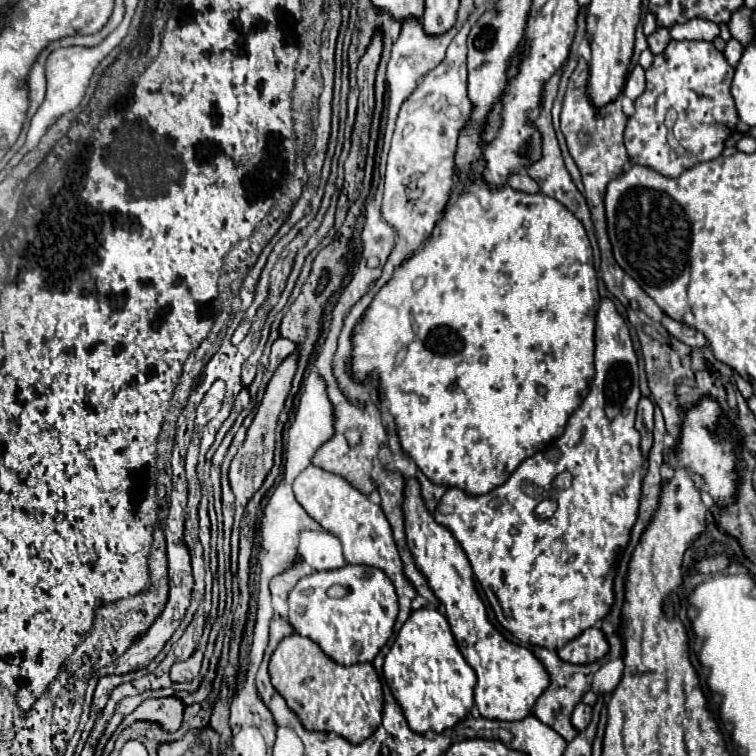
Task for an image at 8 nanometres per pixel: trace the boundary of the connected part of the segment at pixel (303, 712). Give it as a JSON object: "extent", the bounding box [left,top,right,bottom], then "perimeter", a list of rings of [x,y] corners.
{"extent":[269,634,383,744],"perimeter":[[[291,634],[283,638],[269,662],[273,686],[287,700],[307,730],[335,732],[353,744],[369,738],[381,724],[383,690],[373,664],[341,666],[331,660],[311,638]]]}

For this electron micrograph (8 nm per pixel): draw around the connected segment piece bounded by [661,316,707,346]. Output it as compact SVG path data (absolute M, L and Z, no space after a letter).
M663 316L661 324L667 328L667 332L671 336L675 336L681 342L685 342L687 346L705 346L707 344L707 338L701 332L697 332L695 328L687 326L687 324L681 324L677 320L671 320L669 316Z

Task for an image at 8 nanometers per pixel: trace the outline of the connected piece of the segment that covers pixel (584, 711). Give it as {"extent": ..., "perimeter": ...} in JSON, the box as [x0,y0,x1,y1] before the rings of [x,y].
{"extent":[571,702,593,732],"perimeter":[[[579,702],[579,704],[575,706],[575,710],[573,710],[573,714],[571,714],[571,724],[575,726],[577,732],[585,730],[587,724],[591,722],[591,710],[593,710],[593,708],[587,706],[587,704],[583,704],[583,702]]]}

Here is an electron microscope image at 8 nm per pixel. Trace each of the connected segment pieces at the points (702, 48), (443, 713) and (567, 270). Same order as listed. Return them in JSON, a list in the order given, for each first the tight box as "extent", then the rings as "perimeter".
[{"extent":[625,40,739,176],"perimeter":[[[671,40],[667,50],[655,56],[655,62],[647,70],[647,88],[635,100],[635,114],[625,128],[625,146],[633,164],[647,166],[663,176],[679,176],[683,170],[717,158],[723,152],[725,140],[737,130],[739,116],[731,96],[733,66],[725,62],[725,56],[715,50],[711,42]]]},{"extent":[383,608,477,734],"perimeter":[[[421,608],[411,612],[385,656],[383,670],[395,700],[403,708],[409,728],[417,734],[429,730],[439,734],[453,728],[473,708],[473,686],[477,682],[475,670],[459,652],[451,626],[439,610]]]},{"extent":[351,160,601,494],"perimeter":[[[483,160],[473,166],[477,180],[467,184],[467,190],[459,194],[447,208],[439,222],[439,234],[433,234],[409,260],[405,260],[393,274],[391,282],[381,288],[375,296],[373,304],[365,312],[363,320],[355,326],[353,336],[353,354],[351,354],[351,370],[357,380],[363,380],[367,374],[377,376],[377,384],[385,388],[389,400],[389,412],[395,418],[397,434],[403,450],[411,456],[411,460],[423,470],[423,474],[441,486],[457,486],[469,494],[487,494],[495,490],[513,474],[513,470],[537,450],[543,450],[549,442],[557,440],[569,416],[581,404],[581,392],[593,380],[593,338],[595,338],[595,316],[597,306],[601,302],[597,292],[597,274],[593,266],[591,244],[585,234],[585,228],[565,206],[557,200],[537,192],[525,194],[517,192],[509,186],[499,190],[491,190],[481,178]]]}]

